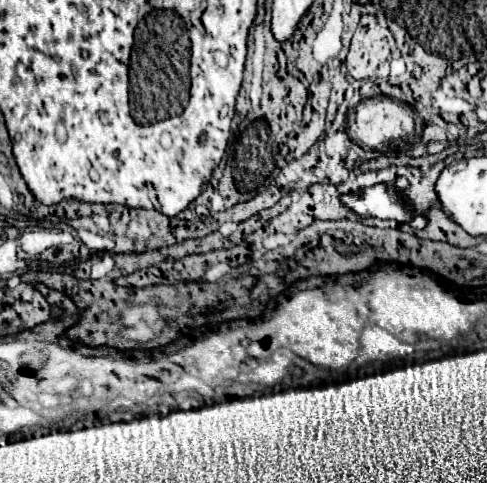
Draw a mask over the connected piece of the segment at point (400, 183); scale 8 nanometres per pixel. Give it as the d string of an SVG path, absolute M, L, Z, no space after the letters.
M398 176L394 182L396 190L388 190L386 184L374 184L370 188L362 188L360 194L348 192L340 196L340 202L352 210L358 218L380 218L380 220L396 220L410 224L414 230L424 230L428 226L428 216L418 214L406 194L396 194L396 192L406 192L410 186L404 176Z

